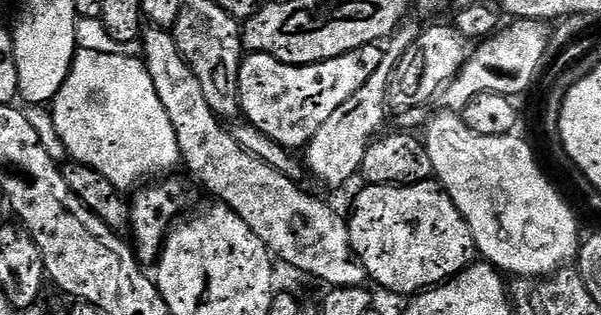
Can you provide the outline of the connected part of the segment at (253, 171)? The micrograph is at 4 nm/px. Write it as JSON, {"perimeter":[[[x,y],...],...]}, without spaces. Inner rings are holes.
{"perimeter":[[[153,26],[145,29],[141,37],[141,59],[144,61],[148,74],[152,74],[152,86],[156,86],[156,94],[160,94],[160,102],[164,102],[164,110],[168,110],[168,118],[172,118],[172,130],[176,130],[176,142],[180,146],[182,164],[187,168],[208,191],[215,197],[215,201],[221,202],[252,229],[252,234],[264,242],[264,246],[279,261],[291,264],[318,280],[323,280],[330,288],[340,286],[363,287],[368,280],[366,268],[357,262],[351,250],[351,238],[349,223],[338,220],[338,216],[322,200],[317,200],[310,192],[302,192],[299,182],[293,176],[280,174],[268,162],[262,162],[244,148],[240,142],[228,131],[227,125],[214,113],[212,106],[208,106],[208,98],[204,98],[204,89],[200,86],[200,78],[192,72],[188,62],[182,57],[173,35],[165,28]]]}

